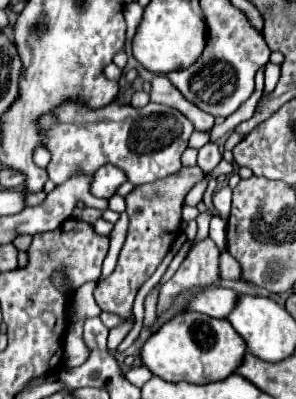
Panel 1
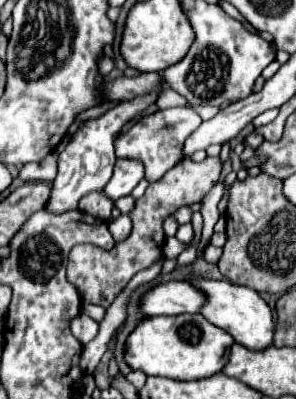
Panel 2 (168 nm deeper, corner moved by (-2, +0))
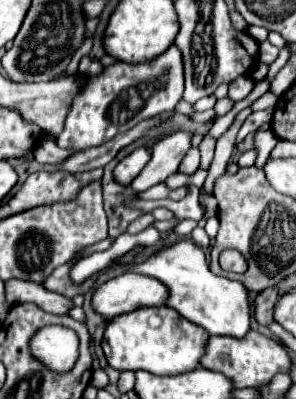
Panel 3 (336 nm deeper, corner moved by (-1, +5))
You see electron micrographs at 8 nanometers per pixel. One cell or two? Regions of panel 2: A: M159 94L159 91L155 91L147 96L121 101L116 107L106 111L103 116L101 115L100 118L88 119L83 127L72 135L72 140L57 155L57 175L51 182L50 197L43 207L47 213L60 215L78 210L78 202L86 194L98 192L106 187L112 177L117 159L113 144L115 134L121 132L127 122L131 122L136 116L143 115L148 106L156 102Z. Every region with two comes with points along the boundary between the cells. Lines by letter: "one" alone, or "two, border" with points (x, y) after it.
A: one

